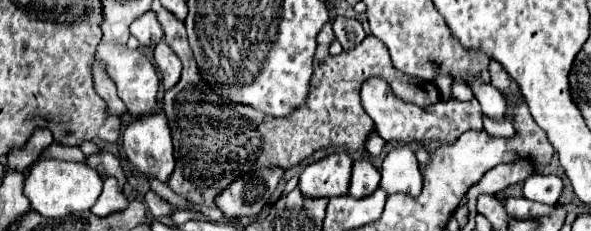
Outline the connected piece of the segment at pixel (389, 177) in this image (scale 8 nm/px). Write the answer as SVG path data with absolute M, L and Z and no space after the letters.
M409 146L395 148L385 156L381 168L381 188L387 194L401 192L405 196L419 196L423 188L423 174Z

